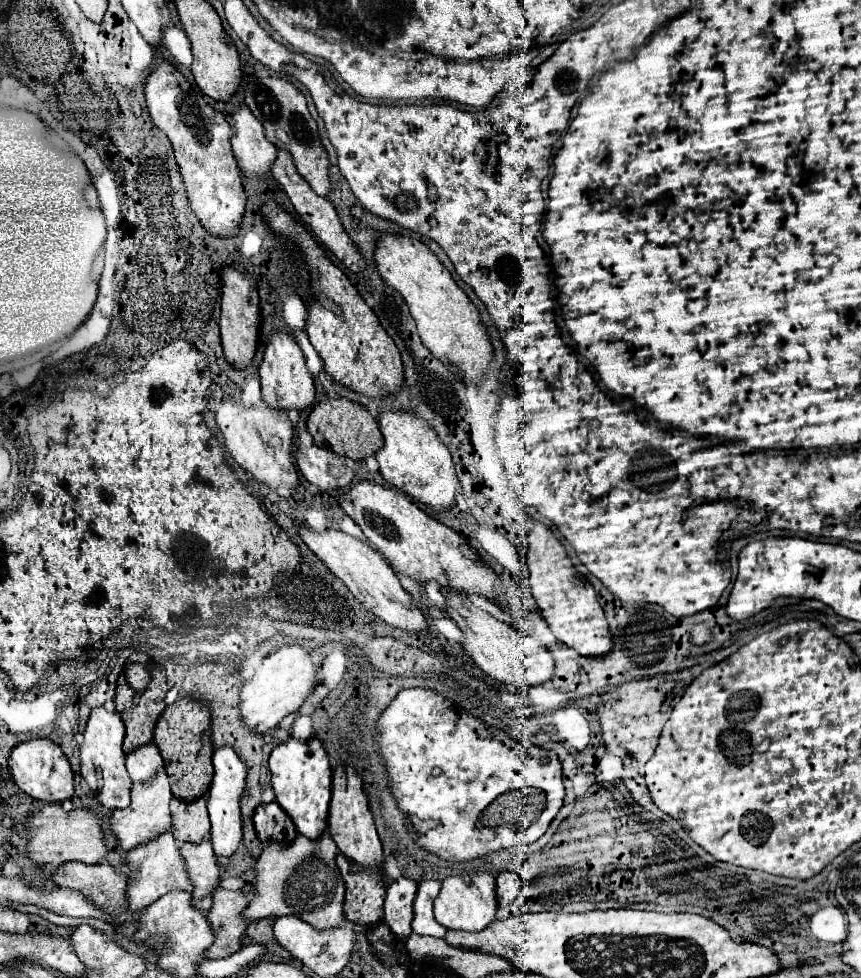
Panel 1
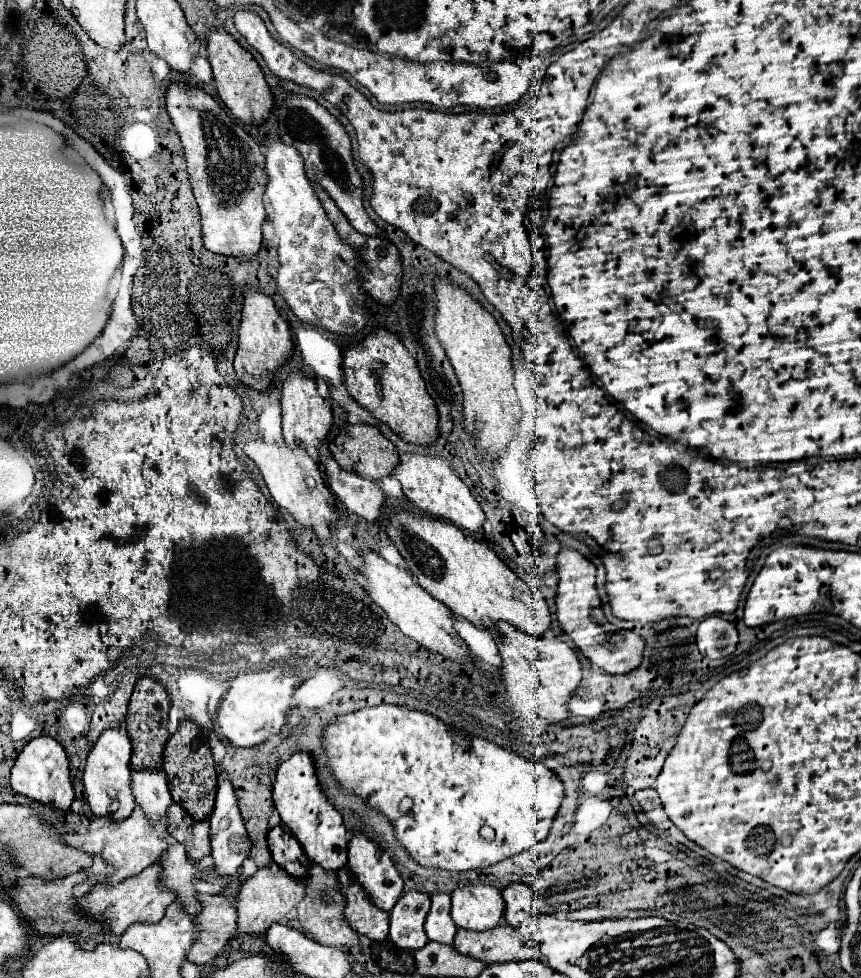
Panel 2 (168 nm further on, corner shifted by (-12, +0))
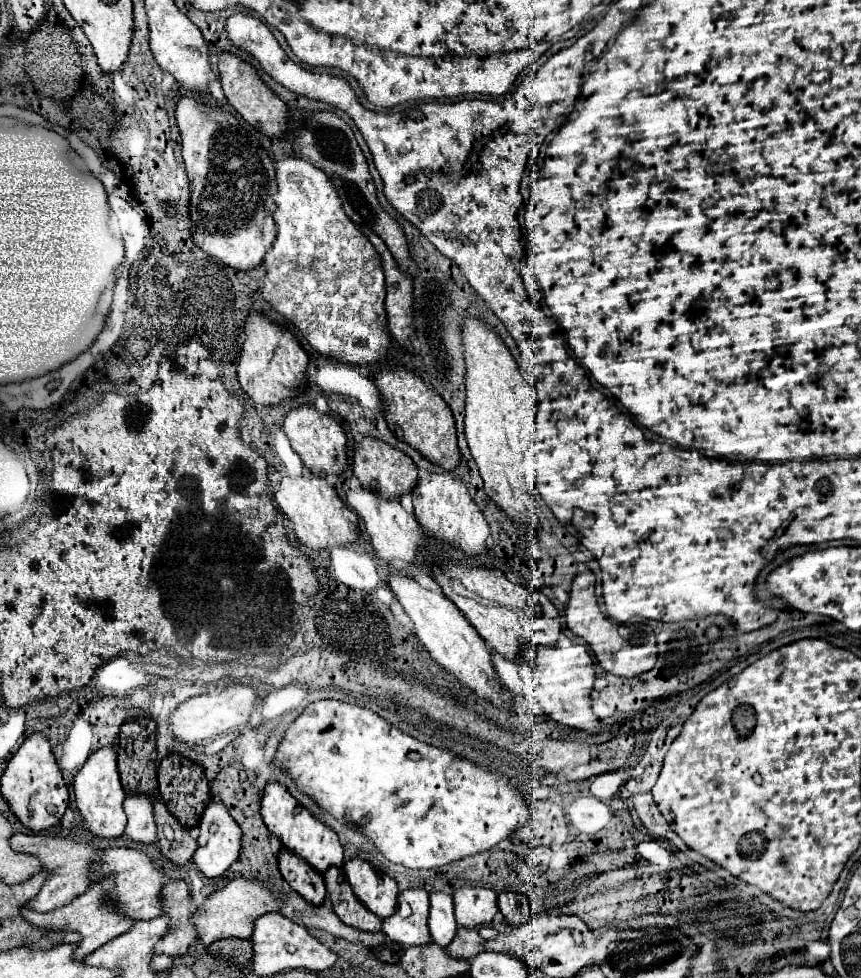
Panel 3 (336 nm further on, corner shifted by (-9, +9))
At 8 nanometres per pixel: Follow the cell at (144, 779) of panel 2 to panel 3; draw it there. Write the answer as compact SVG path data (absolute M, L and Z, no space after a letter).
M126 795L124 811L128 815L124 835L136 843L154 843L156 841L156 823L152 815L154 801L144 795Z

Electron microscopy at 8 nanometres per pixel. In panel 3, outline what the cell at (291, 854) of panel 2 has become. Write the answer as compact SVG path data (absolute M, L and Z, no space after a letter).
M290 851L280 853L280 873L286 879L286 883L308 903L312 905L322 905L326 899L326 887L324 887L324 877L318 871L312 871L308 863L304 863L298 855L294 857Z

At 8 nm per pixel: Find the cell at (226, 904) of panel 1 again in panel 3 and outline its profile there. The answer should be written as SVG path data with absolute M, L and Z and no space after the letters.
M170 881L164 885L160 897L164 915L170 917L170 927L166 931L168 935L154 945L154 951L170 957L184 955L186 949L196 943L196 929L190 923L190 913L196 909L196 905L192 905L192 897L184 881Z

